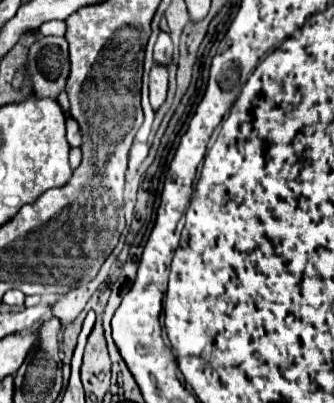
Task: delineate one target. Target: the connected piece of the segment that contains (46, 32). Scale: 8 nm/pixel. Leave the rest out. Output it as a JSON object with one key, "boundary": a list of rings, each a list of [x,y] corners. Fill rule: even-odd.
{"boundary":[[[54,20],[54,22],[46,22],[38,32],[40,32],[42,36],[50,36],[50,34],[54,34],[54,36],[62,36],[62,34],[66,32],[66,24],[64,24],[64,22],[58,22],[58,20]]]}

